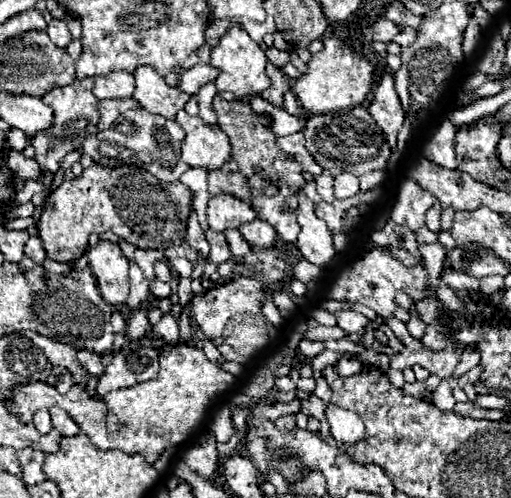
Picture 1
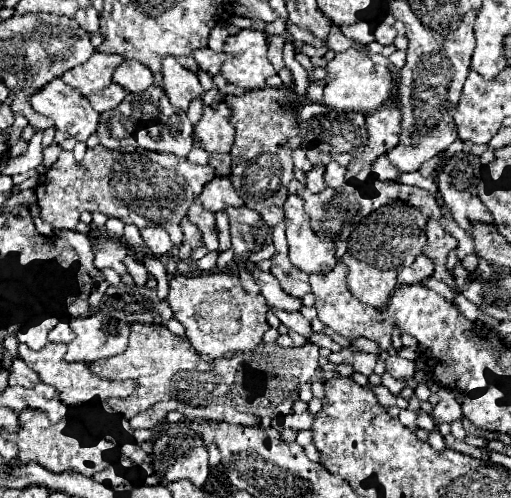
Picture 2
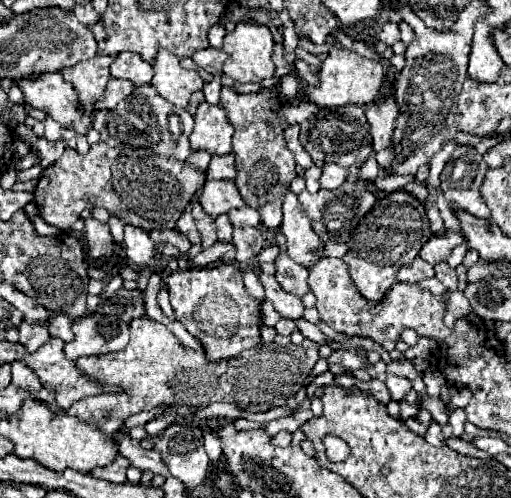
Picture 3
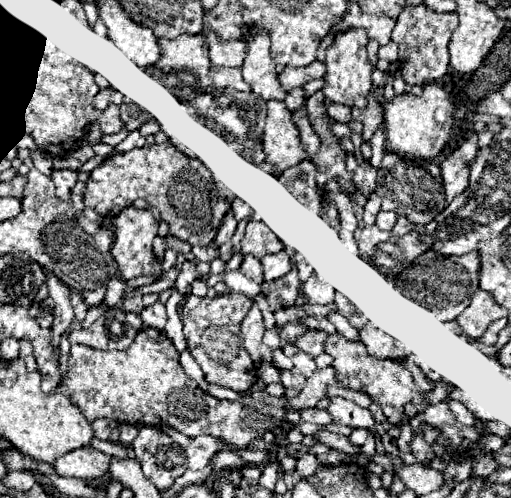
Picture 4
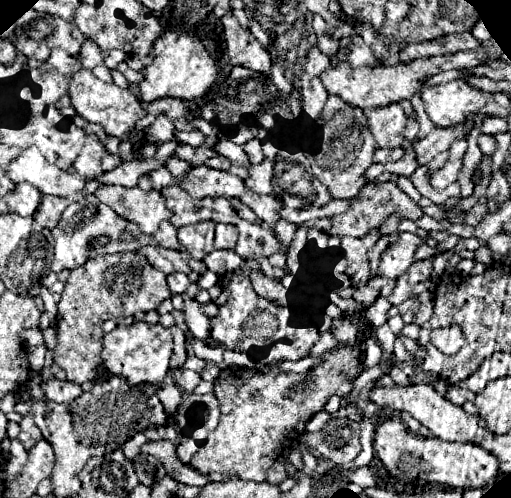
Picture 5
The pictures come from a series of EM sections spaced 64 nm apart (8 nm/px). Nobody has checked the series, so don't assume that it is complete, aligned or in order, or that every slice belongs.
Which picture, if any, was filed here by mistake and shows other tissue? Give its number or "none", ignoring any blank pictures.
none

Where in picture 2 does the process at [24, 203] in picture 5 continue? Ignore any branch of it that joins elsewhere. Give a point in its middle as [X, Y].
[134, 77]

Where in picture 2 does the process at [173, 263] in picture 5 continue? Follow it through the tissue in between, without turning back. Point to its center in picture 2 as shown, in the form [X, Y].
[192, 235]

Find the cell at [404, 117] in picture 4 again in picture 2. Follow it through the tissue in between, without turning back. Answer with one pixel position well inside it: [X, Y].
[356, 84]

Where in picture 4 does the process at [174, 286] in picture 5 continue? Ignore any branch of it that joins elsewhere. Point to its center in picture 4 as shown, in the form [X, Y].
[208, 254]

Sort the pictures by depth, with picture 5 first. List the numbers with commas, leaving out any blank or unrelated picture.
5, 4, 1, 3, 2

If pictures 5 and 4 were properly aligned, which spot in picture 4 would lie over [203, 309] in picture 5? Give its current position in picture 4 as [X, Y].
[200, 284]

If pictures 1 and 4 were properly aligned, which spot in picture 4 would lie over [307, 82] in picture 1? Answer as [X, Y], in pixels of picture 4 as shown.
[400, 120]

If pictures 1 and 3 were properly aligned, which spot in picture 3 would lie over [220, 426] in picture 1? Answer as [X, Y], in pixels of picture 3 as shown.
[214, 435]

